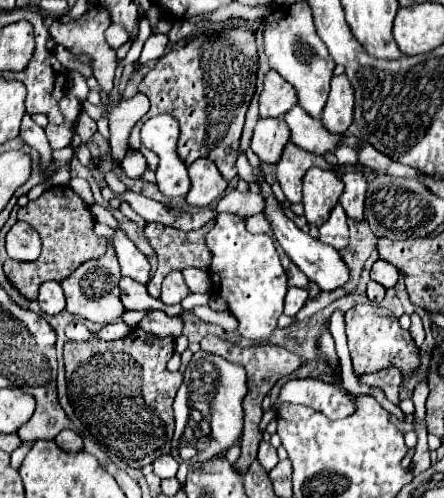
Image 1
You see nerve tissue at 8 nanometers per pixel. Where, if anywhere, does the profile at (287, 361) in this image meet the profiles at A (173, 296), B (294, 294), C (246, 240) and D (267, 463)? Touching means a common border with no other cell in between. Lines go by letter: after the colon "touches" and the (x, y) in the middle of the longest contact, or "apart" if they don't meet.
A: apart
B: apart
C: touches (258, 343)
D: touches (257, 449)

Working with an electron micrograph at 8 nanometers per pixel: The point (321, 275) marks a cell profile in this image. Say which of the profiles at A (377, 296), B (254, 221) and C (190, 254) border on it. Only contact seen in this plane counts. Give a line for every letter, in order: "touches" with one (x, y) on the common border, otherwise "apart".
A: apart
B: touches (269, 223)
C: apart

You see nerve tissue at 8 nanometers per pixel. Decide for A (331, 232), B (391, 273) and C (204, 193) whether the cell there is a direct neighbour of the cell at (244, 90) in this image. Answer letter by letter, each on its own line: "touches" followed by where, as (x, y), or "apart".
A: apart
B: apart
C: touches (214, 164)

